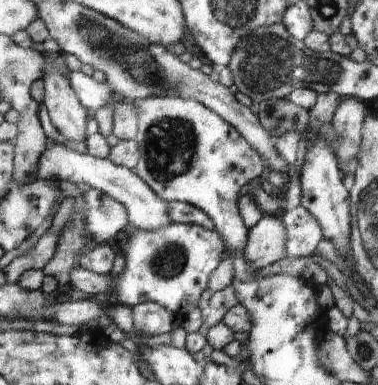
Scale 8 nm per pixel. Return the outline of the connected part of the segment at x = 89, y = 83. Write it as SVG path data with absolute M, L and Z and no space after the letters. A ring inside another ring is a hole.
M70 70L69 80L83 107L86 107L91 115L103 106L113 105L109 103L112 89L106 81L99 83L81 70Z

